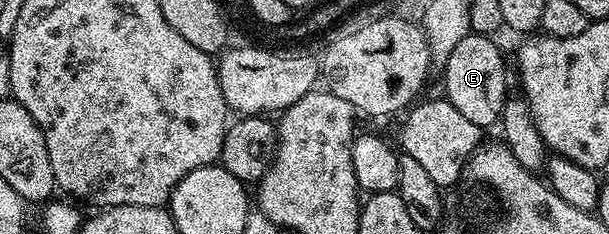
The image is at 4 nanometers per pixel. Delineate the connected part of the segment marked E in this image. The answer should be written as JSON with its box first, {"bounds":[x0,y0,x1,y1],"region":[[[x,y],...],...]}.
{"bounds":[443,34,507,130],"region":[[[471,34],[467,38],[463,38],[463,42],[459,42],[459,46],[455,46],[455,50],[451,50],[443,69],[443,75],[445,75],[444,99],[449,100],[451,106],[455,106],[455,110],[459,110],[459,114],[463,114],[463,118],[475,122],[475,126],[479,126],[482,130],[488,129],[488,124],[496,125],[500,121],[507,95],[505,60],[501,57],[501,52],[493,40],[496,39],[485,34]]]}

